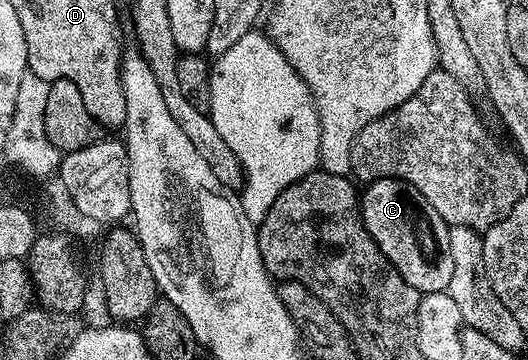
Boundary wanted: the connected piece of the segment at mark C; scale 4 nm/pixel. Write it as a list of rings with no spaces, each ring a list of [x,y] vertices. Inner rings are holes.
[[[376,178],[364,187],[359,198],[361,218],[375,240],[379,252],[422,296],[446,291],[454,271],[451,258],[450,225],[435,212],[435,204],[411,184],[398,178]]]

